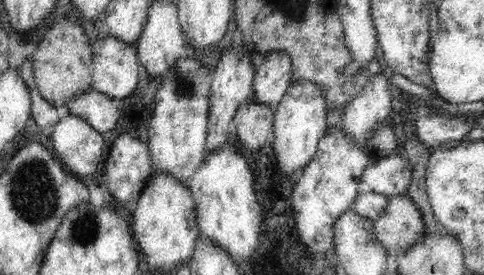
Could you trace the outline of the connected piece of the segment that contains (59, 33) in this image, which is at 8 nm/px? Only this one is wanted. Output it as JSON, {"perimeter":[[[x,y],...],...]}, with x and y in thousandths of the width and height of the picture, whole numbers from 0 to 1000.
{"perimeter":[[[118,65],[89,124],[68,196],[68,280],[81,338],[112,389],[140,382],[165,335],[188,324],[192,189],[188,153],[161,73]]]}

